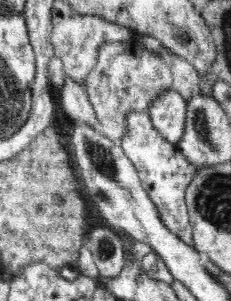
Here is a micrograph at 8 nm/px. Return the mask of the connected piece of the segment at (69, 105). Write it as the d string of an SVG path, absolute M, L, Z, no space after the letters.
M66 77L60 89L62 108L71 121L80 121L93 130L99 131L99 122L95 110L89 101L85 86L74 79Z

